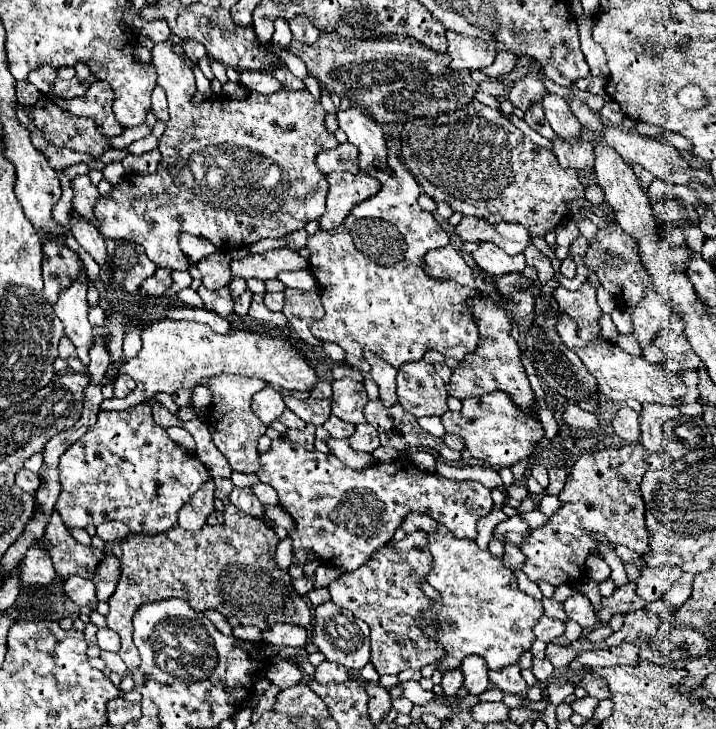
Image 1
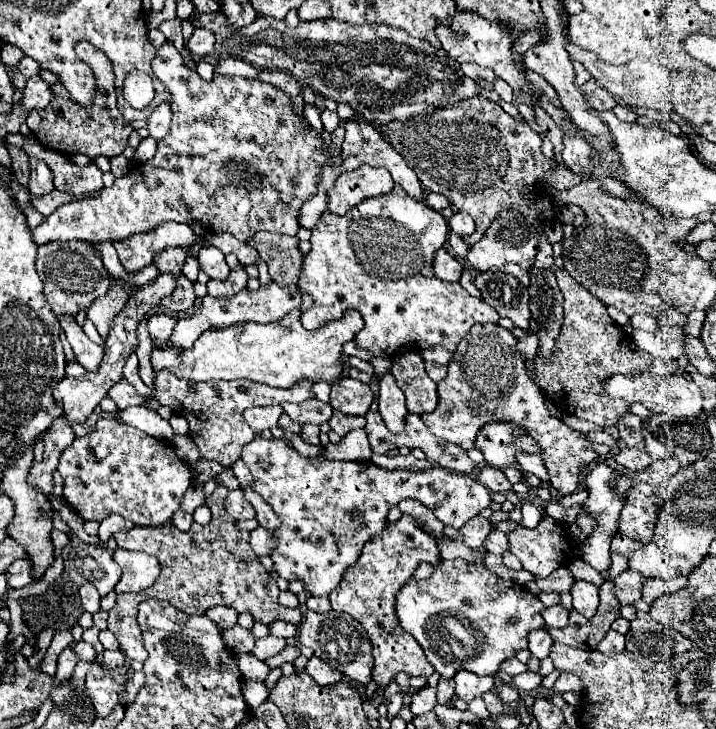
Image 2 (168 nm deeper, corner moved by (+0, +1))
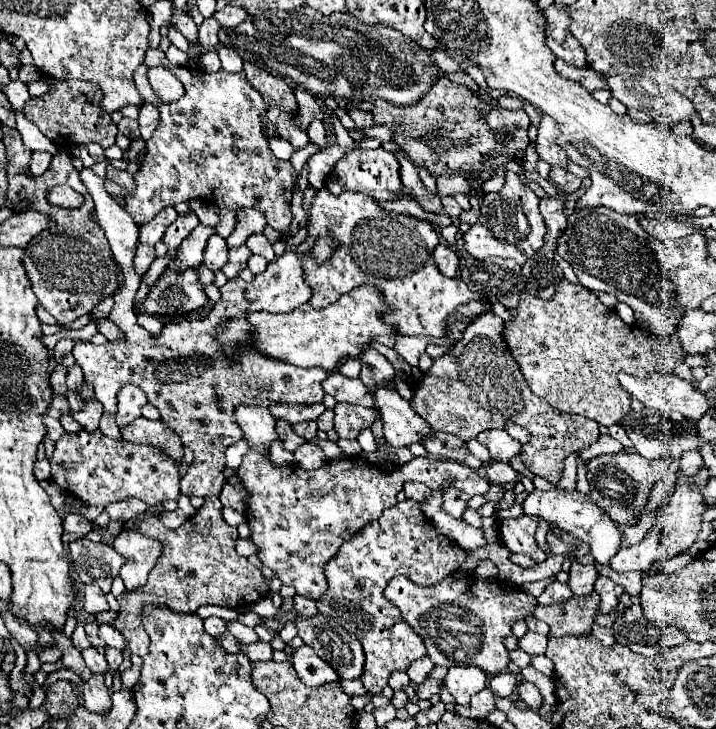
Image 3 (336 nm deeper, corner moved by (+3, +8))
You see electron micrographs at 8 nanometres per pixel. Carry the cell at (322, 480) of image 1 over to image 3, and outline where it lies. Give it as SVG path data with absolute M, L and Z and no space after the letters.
M252 446L248 448L248 454L242 458L242 466L238 468L238 476L242 480L242 486L248 490L248 508L246 508L246 520L252 528L252 542L260 548L258 556L264 562L264 566L272 568L276 576L286 586L294 586L296 594L302 594L306 598L318 600L326 590L326 576L324 566L336 556L338 548L350 540L364 524L376 520L384 508L390 508L397 503L397 494L404 488L406 482L422 482L428 484L430 490L438 490L442 494L442 510L450 514L452 518L462 518L464 510L468 508L468 500L476 494L486 494L490 484L478 476L472 468L448 462L448 460L434 460L430 456L426 458L412 458L406 464L400 464L392 470L378 468L376 464L368 462L362 456L348 456L334 462L326 462L320 470L302 470L296 464L290 466L276 466L268 460L268 454L256 454Z

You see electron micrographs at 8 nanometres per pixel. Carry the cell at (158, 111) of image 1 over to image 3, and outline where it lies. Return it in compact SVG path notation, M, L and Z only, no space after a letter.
M146 102L146 104L140 108L138 124L140 124L140 134L142 134L144 140L152 138L156 126L160 124L160 116L158 116L158 114L160 114L160 110L158 110L156 104L148 104L148 102Z

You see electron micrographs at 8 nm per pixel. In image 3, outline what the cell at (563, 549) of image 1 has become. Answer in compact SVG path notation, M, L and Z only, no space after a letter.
M520 516L514 520L500 522L500 540L516 554L528 554L534 562L544 562L546 554L538 548L534 540L534 532L538 528L538 520L534 516Z

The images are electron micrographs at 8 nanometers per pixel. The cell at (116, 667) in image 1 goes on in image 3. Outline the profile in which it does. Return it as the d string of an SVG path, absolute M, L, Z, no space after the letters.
M106 648L106 660L108 660L108 664L110 664L110 672L114 672L114 670L118 670L120 668L120 664L122 664L122 652L120 650L116 650L116 648Z

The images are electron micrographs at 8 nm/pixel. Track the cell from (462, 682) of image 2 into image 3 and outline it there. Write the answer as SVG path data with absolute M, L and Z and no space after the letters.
M452 666L452 668L448 668L444 686L448 688L448 692L454 696L454 700L458 704L468 706L470 698L476 692L484 690L488 684L486 684L486 674L476 666L466 666L466 668Z

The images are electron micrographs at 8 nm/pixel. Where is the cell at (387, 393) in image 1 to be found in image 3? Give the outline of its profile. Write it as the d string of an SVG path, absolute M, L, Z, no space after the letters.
M378 386L374 390L374 408L380 410L384 420L384 438L388 444L400 448L412 442L420 442L424 436L432 434L432 428L420 418L408 400L404 400L396 390Z

